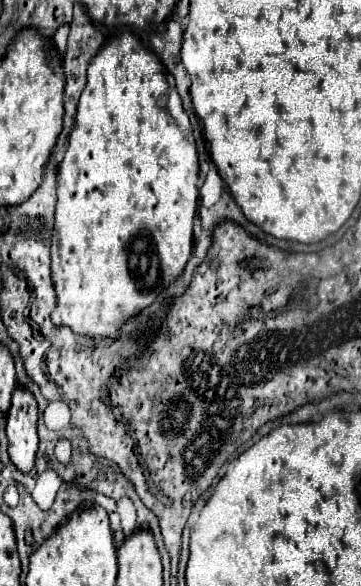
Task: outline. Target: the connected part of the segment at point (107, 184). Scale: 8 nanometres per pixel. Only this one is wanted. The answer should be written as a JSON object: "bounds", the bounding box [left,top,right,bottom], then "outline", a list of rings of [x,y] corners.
{"bounds":[51,32,199,338],"outline":[[[123,32],[111,40],[107,40],[99,52],[93,56],[87,68],[87,86],[81,94],[77,114],[75,114],[75,128],[69,136],[69,148],[65,158],[59,166],[59,180],[57,180],[57,208],[55,208],[55,230],[51,240],[51,274],[57,290],[57,308],[53,310],[51,318],[57,326],[69,326],[77,334],[85,334],[91,338],[117,338],[119,326],[133,318],[139,310],[147,308],[163,288],[167,288],[185,268],[191,256],[191,240],[193,240],[193,216],[197,210],[197,176],[199,176],[199,158],[193,138],[193,128],[189,116],[181,106],[181,98],[175,90],[175,78],[167,72],[163,62],[143,46],[131,32]]]}

